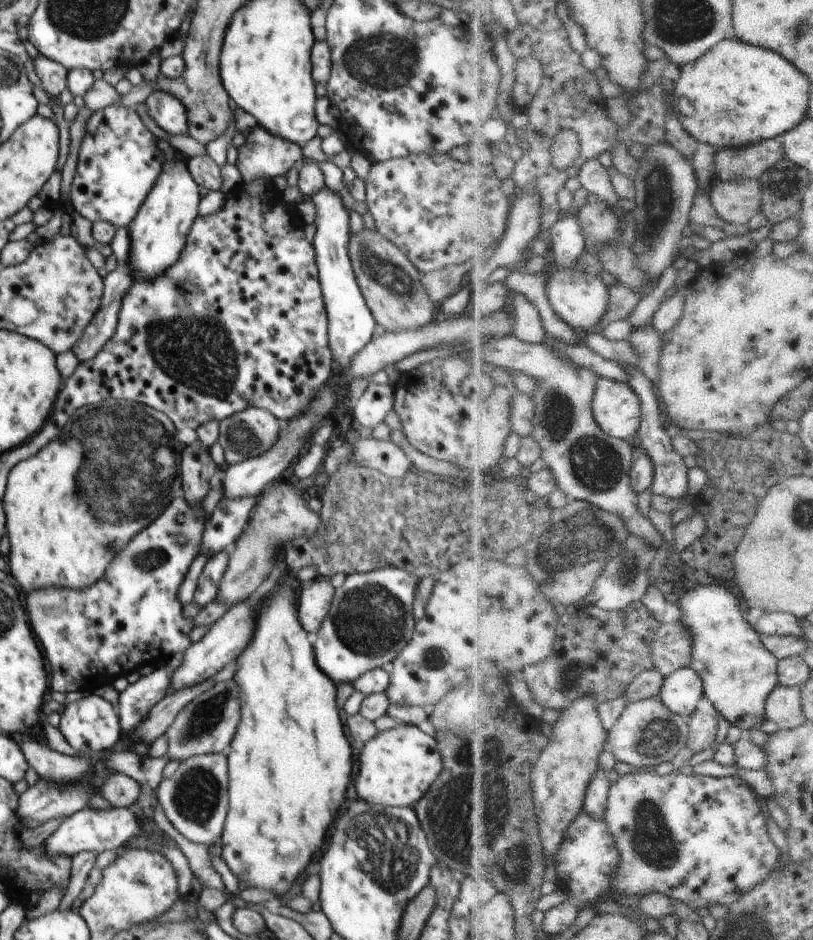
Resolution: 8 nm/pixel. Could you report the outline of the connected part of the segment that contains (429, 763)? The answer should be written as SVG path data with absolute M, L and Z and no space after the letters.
M403 722L391 730L378 731L374 738L366 742L358 766L360 768L354 780L354 788L362 800L372 806L411 809L418 804L418 800L423 799L428 788L444 770L437 739L424 733L419 727Z

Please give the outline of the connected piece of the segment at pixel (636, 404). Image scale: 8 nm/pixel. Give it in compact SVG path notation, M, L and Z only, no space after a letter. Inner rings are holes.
M603 377L594 400L596 422L616 439L632 440L643 424L643 400L627 382Z

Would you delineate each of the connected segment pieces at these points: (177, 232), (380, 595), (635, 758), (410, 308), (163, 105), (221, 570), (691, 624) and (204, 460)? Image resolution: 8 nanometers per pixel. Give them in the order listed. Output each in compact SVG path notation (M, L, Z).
M172 158L162 164L162 172L150 190L146 200L140 206L136 218L127 226L130 233L130 260L128 260L128 270L132 272L132 280L148 280L148 278L158 278L164 274L172 264L176 264L180 258L180 253L184 250L188 232L192 224L199 216L200 188L194 182L188 167L187 160L182 158Z
M384 567L367 573L347 575L342 586L335 588L334 600L326 618L321 624L314 642L316 662L320 664L320 670L334 682L354 682L362 674L378 667L389 667L390 663L404 650L404 647L412 640L415 627L413 615L413 602L418 586L419 578L416 574L404 570L404 568Z
M659 697L628 704L616 726L609 731L607 749L614 752L620 763L638 768L656 768L664 762L672 762L688 747L691 733L691 717L675 713Z
M365 227L359 233L350 234L348 252L364 300L375 321L386 331L416 330L448 311L449 308L438 306L430 300L421 283L422 273L380 232Z
M154 91L145 104L160 128L178 135L188 134L186 106L176 96L165 91Z
M222 550L222 552L218 552L218 554L208 559L208 564L206 564L198 579L199 585L194 593L193 601L196 606L204 608L215 600L230 559L229 554L226 554L226 552L230 551Z
M698 586L679 602L681 620L694 634L693 667L703 676L705 696L732 724L748 732L767 719L767 700L781 685L781 660L764 644L761 632L746 620L740 597L726 586Z
M196 440L182 449L181 474L184 499L190 506L204 500L210 490L210 479L219 466L210 456L209 447Z

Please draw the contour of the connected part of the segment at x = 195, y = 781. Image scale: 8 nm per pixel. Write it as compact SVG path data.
M222 752L191 756L180 763L178 769L170 775L170 778L163 778L158 785L157 802L164 809L166 818L170 824L184 836L194 843L212 845L220 840L225 818L228 812L228 756Z

